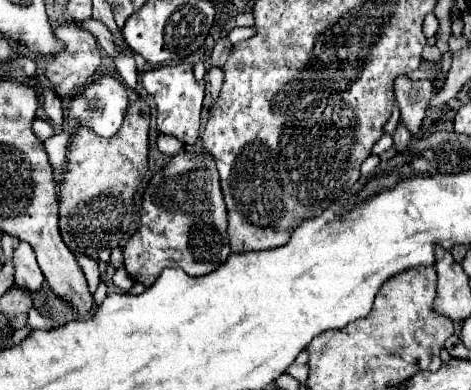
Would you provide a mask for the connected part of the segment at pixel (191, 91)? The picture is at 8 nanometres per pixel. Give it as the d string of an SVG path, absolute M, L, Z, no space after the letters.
M177 62L171 66L149 70L141 76L141 84L155 98L157 132L175 136L183 144L195 144L199 138L199 120L201 120L201 106L203 106L203 96L205 96L205 82L193 76L191 64Z

